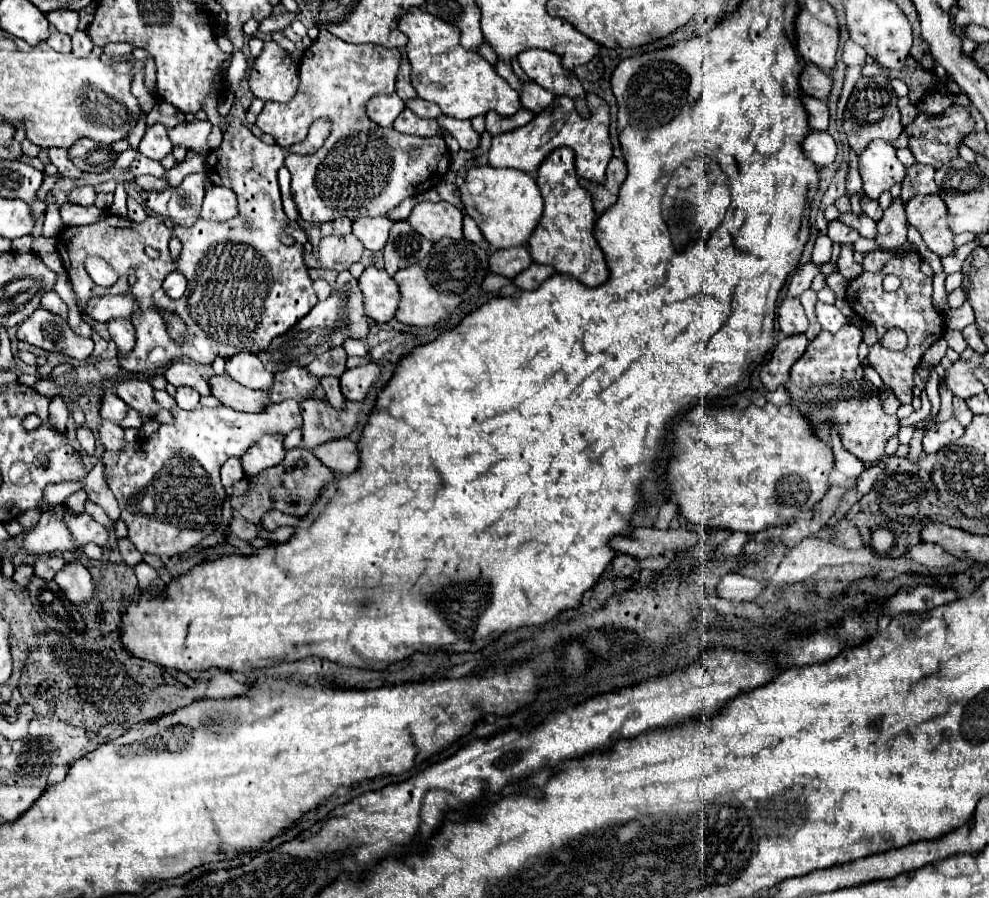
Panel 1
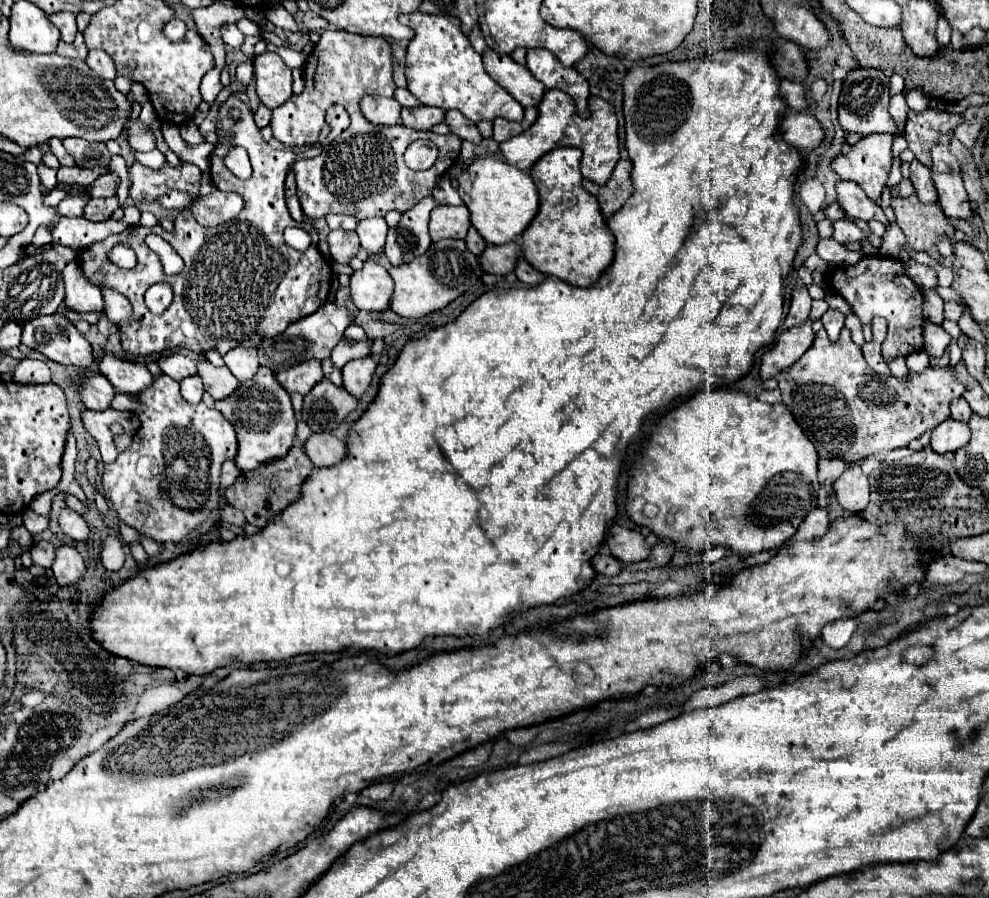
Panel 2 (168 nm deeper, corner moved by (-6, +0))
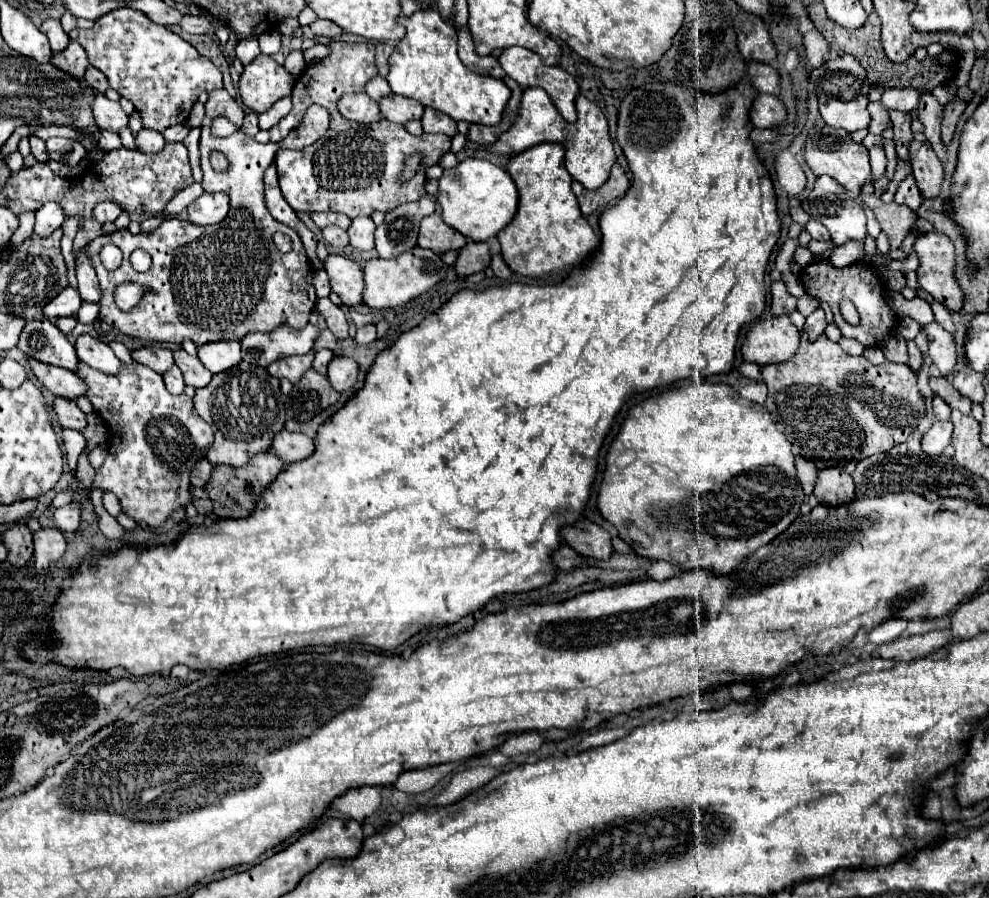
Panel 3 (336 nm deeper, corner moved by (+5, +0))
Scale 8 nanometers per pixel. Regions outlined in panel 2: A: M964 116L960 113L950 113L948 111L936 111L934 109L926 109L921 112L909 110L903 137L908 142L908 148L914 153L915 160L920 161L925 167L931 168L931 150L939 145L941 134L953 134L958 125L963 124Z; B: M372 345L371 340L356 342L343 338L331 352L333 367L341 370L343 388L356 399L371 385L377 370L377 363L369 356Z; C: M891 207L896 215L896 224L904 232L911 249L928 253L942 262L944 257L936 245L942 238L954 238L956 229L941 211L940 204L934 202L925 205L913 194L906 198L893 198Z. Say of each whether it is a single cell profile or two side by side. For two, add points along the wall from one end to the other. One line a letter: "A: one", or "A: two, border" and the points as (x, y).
A: one
B: two, border (368, 356), (349, 360), (340, 369)
C: one

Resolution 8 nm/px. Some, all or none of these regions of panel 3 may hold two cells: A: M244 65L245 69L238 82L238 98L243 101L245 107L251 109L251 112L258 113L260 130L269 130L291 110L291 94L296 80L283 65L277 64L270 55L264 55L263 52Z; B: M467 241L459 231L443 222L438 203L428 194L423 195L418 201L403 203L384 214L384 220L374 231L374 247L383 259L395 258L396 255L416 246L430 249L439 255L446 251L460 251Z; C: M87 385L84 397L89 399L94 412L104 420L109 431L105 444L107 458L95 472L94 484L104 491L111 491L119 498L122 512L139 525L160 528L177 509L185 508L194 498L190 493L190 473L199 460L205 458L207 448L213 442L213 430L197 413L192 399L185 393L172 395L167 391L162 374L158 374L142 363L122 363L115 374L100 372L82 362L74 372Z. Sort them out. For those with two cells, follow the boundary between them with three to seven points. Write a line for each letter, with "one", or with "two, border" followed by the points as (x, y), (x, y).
A: two, border (290, 95), (279, 98), (267, 110), (258, 114)
B: two, border (438, 210), (426, 216), (419, 223), (418, 245)
C: one

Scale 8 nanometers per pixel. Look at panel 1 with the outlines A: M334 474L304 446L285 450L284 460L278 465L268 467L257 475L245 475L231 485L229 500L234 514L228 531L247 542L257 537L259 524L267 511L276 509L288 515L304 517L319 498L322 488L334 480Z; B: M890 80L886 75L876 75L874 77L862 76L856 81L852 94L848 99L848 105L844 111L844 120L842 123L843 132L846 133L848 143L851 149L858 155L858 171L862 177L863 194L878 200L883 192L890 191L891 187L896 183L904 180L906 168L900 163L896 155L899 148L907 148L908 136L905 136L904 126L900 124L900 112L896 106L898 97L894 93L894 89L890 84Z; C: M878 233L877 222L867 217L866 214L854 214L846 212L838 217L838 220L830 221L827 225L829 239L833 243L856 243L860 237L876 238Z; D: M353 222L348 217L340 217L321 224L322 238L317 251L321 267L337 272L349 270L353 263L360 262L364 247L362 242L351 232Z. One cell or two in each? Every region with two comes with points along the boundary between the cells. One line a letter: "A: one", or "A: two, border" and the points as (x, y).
A: two, border (234, 513), (238, 513), (258, 526)
B: two, border (897, 149), (885, 140), (873, 138), (860, 151), (859, 156)
C: two, border (838, 220), (854, 227), (861, 236)
D: two, border (351, 232), (348, 234), (327, 234), (323, 236)

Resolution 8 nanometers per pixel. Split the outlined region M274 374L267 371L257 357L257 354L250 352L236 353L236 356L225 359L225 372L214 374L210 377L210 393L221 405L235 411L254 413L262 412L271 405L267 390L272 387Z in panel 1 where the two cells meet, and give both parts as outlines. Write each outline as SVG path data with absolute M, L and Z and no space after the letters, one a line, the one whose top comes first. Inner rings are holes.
M241 352L228 357L225 359L225 372L247 389L264 391L273 384L274 374L264 368L255 353Z
M226 372L212 375L208 383L212 396L229 409L254 413L262 412L271 405L267 390L247 389L247 387L234 381Z

